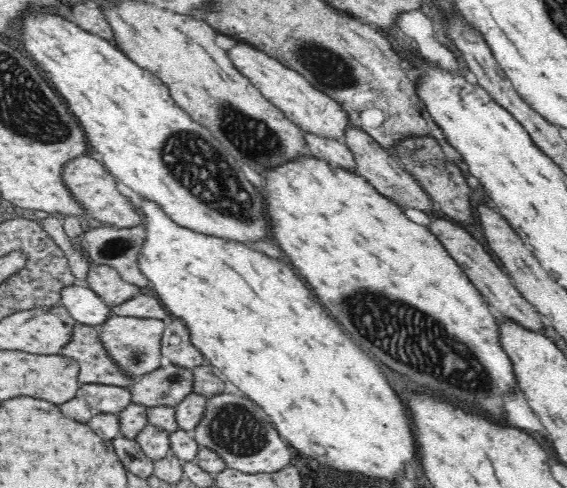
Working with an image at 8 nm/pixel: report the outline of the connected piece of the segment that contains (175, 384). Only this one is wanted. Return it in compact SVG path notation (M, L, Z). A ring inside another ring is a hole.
M174 365L143 374L130 384L131 402L146 408L175 407L193 392L191 369Z

